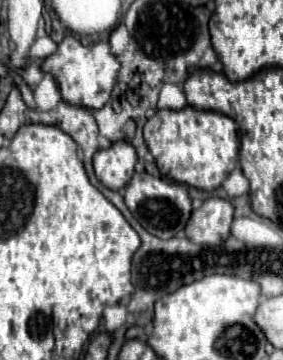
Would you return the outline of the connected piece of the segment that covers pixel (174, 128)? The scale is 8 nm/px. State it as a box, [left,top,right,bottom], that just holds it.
[145,107,239,191]

